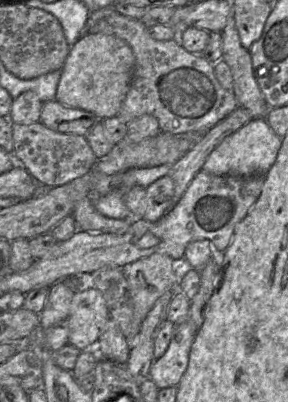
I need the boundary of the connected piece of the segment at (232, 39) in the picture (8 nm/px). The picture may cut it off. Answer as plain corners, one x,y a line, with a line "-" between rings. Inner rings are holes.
233,18
222,30
222,59
230,67
238,106
249,110
253,118
265,118
270,109
254,76
251,56
240,42

